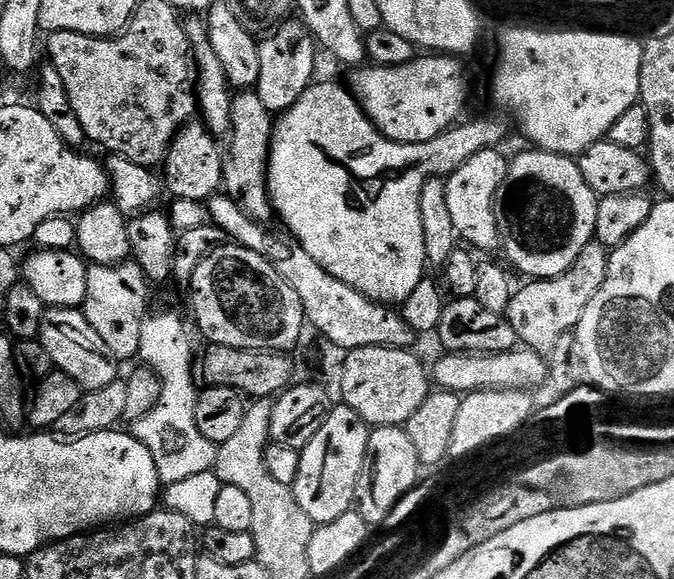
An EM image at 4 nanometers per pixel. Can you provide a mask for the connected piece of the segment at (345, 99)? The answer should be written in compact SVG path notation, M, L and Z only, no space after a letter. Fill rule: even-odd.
M313 82L311 86L294 102L289 112L283 113L275 121L272 130L272 149L268 155L268 197L272 200L272 206L277 217L284 219L283 227L296 241L303 246L306 254L322 266L334 278L341 280L354 290L361 292L366 298L378 300L389 306L397 302L403 302L410 298L414 286L425 279L428 259L426 258L426 238L422 234L422 175L420 176L420 160L412 156L413 149L408 146L398 146L390 138L381 137L374 130L372 120L364 112L364 108L357 102L355 96L347 87L340 84L320 84Z

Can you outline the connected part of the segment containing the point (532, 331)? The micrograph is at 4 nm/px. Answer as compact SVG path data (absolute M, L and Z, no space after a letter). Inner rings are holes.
M592 239L578 254L574 266L566 270L558 278L549 280L532 280L525 288L517 287L512 293L512 301L508 303L506 324L511 335L521 340L528 350L544 350L555 342L559 336L571 333L578 325L582 314L586 314L586 306L602 290L602 282L606 282L608 273L609 249L603 248L598 241Z

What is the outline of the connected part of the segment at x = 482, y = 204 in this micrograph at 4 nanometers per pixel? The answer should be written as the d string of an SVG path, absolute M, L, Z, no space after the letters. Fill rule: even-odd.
M495 147L474 154L469 160L457 163L452 177L446 180L446 202L450 205L450 215L454 230L461 241L473 249L488 252L500 243L496 222L496 195L508 173L509 157L503 156Z

